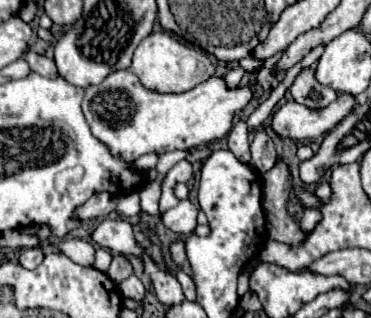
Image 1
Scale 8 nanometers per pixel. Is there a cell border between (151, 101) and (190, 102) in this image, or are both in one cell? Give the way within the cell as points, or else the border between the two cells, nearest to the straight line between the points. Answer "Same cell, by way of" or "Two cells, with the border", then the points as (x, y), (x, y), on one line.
Same cell, by way of (171, 105)

